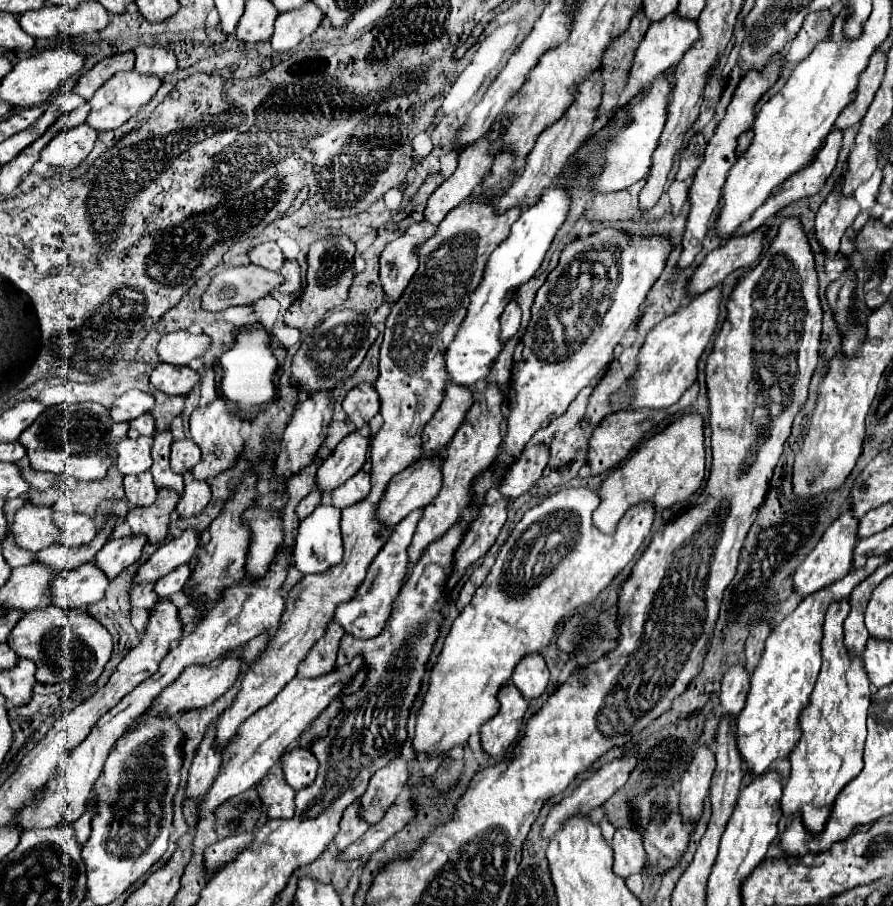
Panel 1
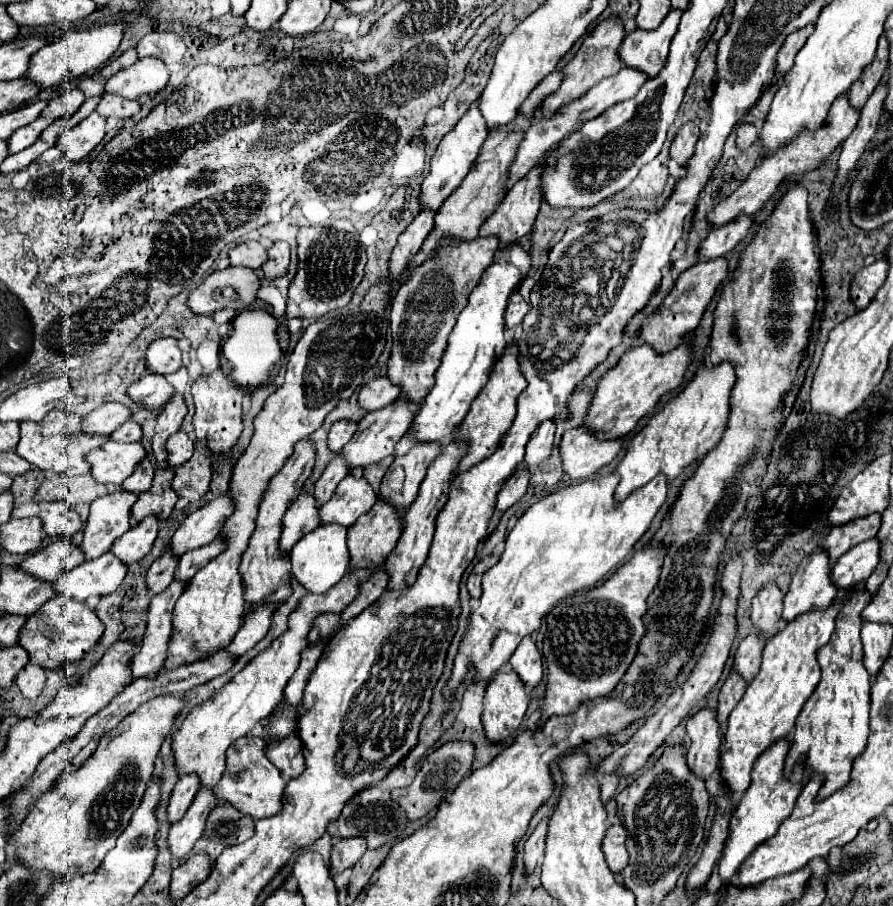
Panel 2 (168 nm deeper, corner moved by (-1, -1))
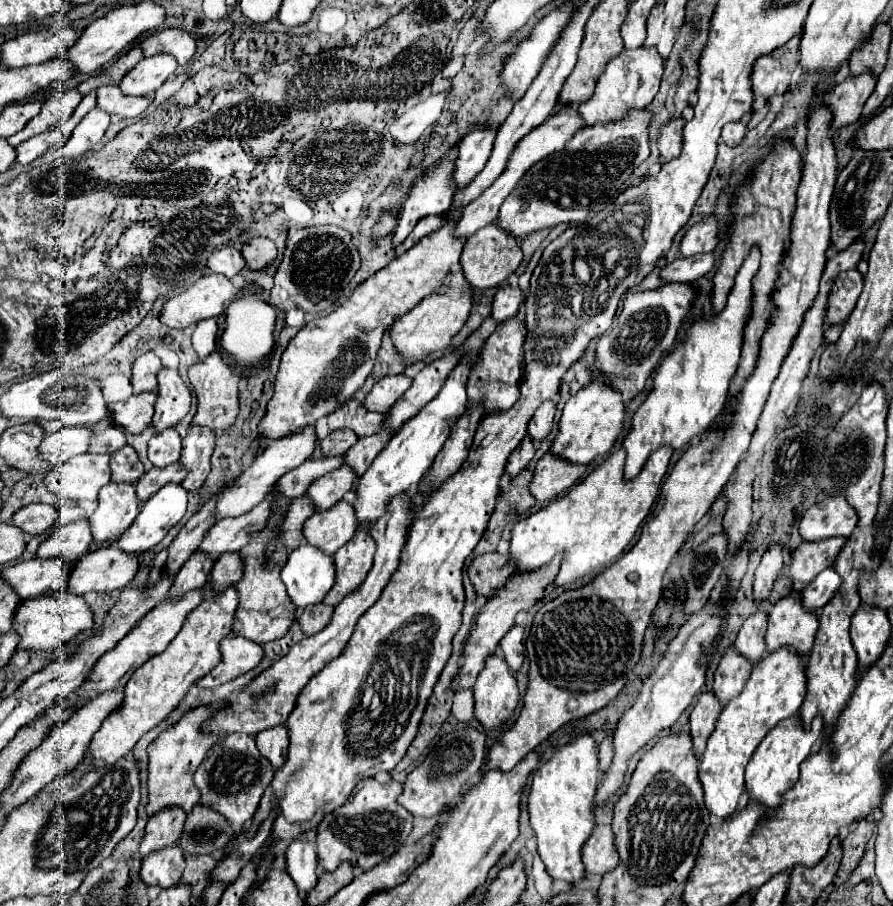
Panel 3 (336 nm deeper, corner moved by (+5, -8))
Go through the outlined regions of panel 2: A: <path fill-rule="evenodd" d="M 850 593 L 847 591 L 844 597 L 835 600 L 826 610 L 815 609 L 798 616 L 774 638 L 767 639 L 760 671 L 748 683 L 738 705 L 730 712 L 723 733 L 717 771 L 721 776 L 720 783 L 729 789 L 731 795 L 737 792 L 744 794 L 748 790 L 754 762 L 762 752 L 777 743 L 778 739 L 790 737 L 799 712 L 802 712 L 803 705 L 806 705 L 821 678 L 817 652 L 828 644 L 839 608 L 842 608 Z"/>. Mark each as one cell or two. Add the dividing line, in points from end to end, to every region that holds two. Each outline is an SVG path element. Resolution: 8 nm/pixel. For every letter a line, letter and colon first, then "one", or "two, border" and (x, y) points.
A: one

